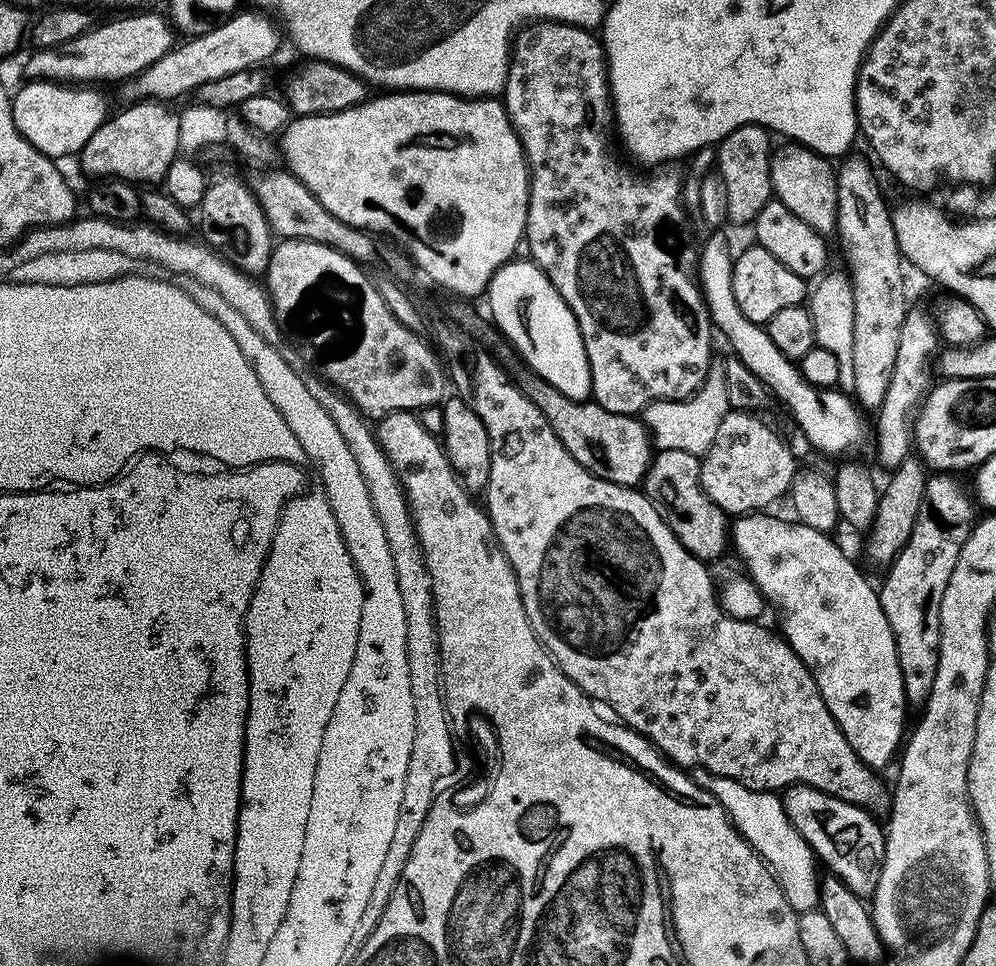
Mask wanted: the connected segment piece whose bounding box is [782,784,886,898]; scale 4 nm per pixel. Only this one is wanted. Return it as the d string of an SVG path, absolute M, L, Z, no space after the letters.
M793 784L791 788L783 789L782 799L784 813L792 821L792 824L798 830L798 834L802 834L804 841L810 845L812 854L817 861L823 867L825 864L828 867L827 871L831 875L838 877L842 882L846 882L846 886L850 886L850 890L854 890L854 894L858 894L861 898L870 898L878 886L880 867L884 861L884 838L886 832L881 821L879 824L876 821L877 817L868 809L859 808L856 804L851 804L842 798L826 794L808 784Z

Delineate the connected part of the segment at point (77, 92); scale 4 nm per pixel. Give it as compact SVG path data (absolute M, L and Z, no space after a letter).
M50 80L24 82L12 96L14 126L42 154L53 158L75 157L90 142L90 134L102 126L110 107L104 96L92 86L69 86Z

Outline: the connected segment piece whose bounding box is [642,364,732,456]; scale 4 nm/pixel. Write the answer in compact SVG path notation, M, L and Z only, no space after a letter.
M714 364L709 368L709 377L695 395L685 400L656 400L644 408L642 419L658 450L678 449L702 456L713 444L718 426L730 410L731 402L732 398L726 390L724 367Z

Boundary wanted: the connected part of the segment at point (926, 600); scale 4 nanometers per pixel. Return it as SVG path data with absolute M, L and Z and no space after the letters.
M936 472L927 477L911 536L889 565L887 569L889 572L878 590L880 605L895 638L904 695L909 705L914 708L921 707L928 701L929 692L933 688L934 677L937 674L937 660L940 657L942 595L945 593L950 575L953 574L954 566L957 565L958 554L961 553L962 546L966 544L966 539L972 533L976 516L972 506L973 501L970 498L970 501L968 500L956 478L953 473L945 472Z

